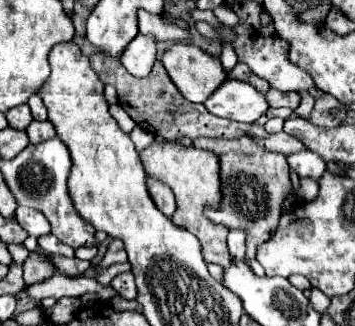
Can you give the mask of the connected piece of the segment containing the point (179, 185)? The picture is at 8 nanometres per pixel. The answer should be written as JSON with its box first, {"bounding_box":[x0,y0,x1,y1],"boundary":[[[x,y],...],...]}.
{"bounding_box":[141,141,231,267],"boundary":[[[153,141],[147,149],[141,151],[141,161],[145,167],[145,173],[149,177],[155,177],[171,187],[175,199],[177,199],[177,211],[171,215],[171,221],[177,227],[187,229],[193,233],[199,243],[201,251],[205,255],[205,261],[219,263],[221,267],[229,267],[231,257],[227,251],[227,233],[229,229],[223,225],[211,223],[203,209],[207,205],[219,205],[221,201],[221,181],[219,181],[219,159],[215,153],[197,149],[197,147],[185,147],[185,145],[173,145],[173,143],[159,143]]]}

